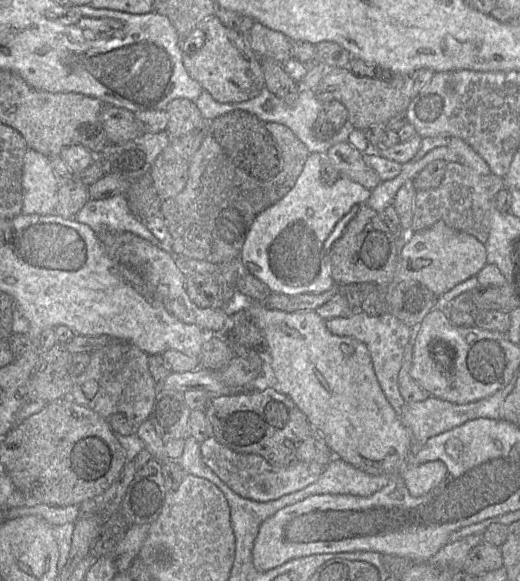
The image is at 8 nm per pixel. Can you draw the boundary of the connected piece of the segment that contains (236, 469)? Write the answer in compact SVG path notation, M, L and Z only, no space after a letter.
M214 436L200 443L200 453L204 463L235 493L243 498L258 502L276 500L304 489L316 482L327 468L317 462L298 462L289 467L270 464L256 454L236 452L216 440Z

